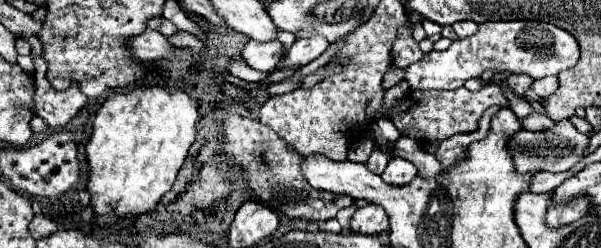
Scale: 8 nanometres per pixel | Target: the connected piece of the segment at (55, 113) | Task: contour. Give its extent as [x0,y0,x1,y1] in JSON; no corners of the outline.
[33,57,87,129]

